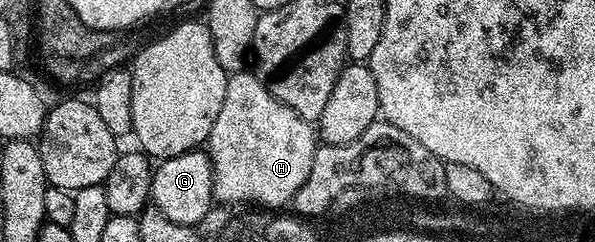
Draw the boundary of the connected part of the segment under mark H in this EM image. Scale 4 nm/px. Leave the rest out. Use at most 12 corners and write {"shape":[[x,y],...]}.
{"shape":[[229,74],[208,156],[219,202],[289,206],[315,126]]}

